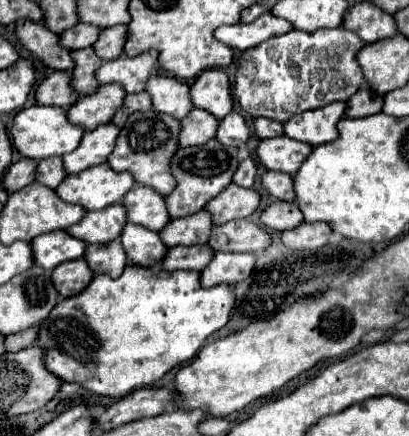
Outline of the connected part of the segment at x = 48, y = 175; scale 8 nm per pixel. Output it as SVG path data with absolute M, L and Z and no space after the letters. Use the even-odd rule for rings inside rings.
M47 157L37 161L37 171L35 171L35 181L41 185L47 185L51 189L55 189L63 179L65 179L65 171L61 165L61 157Z

